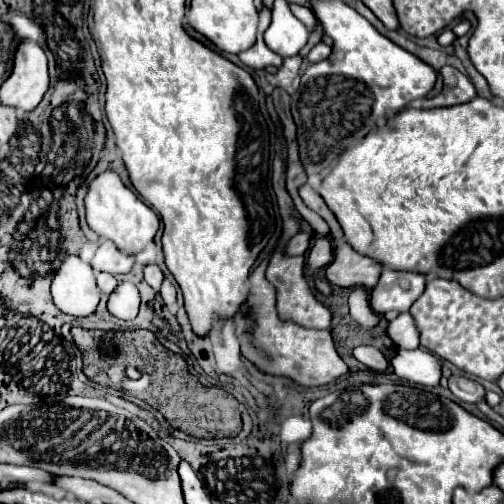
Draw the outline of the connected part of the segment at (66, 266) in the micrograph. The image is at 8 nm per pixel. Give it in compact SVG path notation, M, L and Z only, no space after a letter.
M66 256L52 280L54 304L70 316L88 316L96 310L100 290L92 266L78 256Z

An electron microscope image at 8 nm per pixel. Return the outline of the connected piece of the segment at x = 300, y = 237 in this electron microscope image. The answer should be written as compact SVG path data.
M296 234L286 242L286 254L288 256L296 256L296 254L304 254L310 248L310 236L308 234Z

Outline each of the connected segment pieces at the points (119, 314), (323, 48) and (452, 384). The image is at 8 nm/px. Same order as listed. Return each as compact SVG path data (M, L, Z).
M118 282L116 290L108 298L108 310L116 318L132 320L140 308L140 292L132 282Z
M318 42L318 46L314 46L308 54L308 60L310 62L318 62L318 60L324 60L330 56L330 46L324 44L324 42Z
M450 376L448 378L448 388L450 392L464 400L464 402L472 402L472 404L478 404L486 398L486 390L482 384L478 384L476 380L470 380L466 376Z

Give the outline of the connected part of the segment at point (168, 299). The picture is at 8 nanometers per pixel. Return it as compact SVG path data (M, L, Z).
M164 280L164 282L162 282L162 288L160 288L160 296L164 298L164 302L166 302L168 306L176 302L176 288L172 286L172 282L170 282L170 280Z

